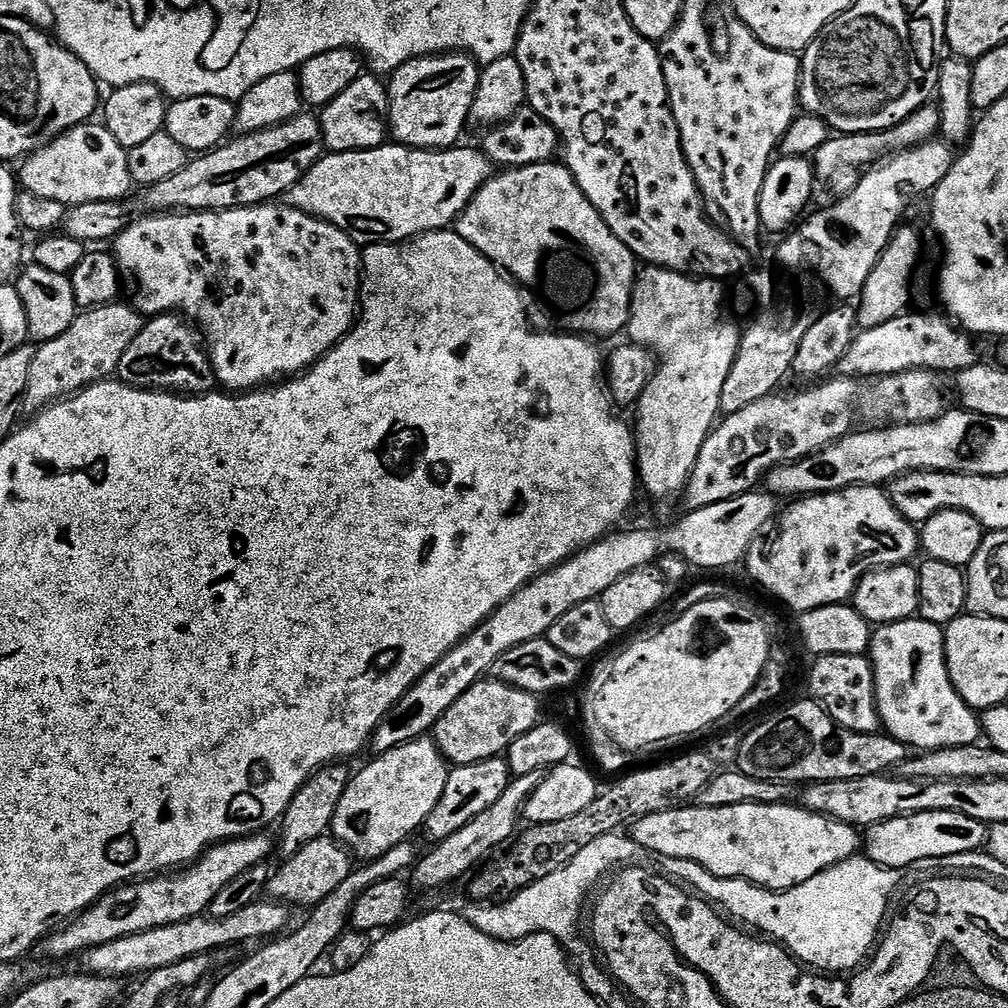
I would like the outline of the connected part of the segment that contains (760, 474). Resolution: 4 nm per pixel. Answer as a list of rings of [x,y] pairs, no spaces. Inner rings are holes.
[[[915,368],[909,372],[899,372],[896,376],[882,376],[873,379],[871,382],[865,382],[860,378],[853,378],[850,376],[837,375],[836,380],[833,378],[825,379],[817,388],[808,388],[805,392],[784,392],[781,391],[779,394],[773,394],[767,396],[766,398],[758,398],[758,402],[754,402],[750,406],[746,406],[746,410],[738,410],[734,414],[729,416],[724,416],[723,419],[719,421],[713,427],[711,434],[706,438],[706,442],[702,446],[702,450],[698,454],[698,462],[694,466],[694,470],[690,474],[690,478],[684,486],[684,491],[682,493],[682,501],[684,500],[684,508],[689,512],[698,510],[699,508],[705,508],[706,506],[714,506],[718,502],[726,502],[730,498],[735,496],[741,496],[747,492],[753,491],[763,481],[764,477],[768,475],[768,471],[771,468],[777,468],[779,464],[789,464],[795,460],[801,460],[804,456],[809,456],[814,454],[818,450],[822,450],[827,444],[833,444],[835,440],[842,439],[843,436],[848,435],[849,432],[853,431],[854,425],[852,424],[856,420],[856,411],[861,408],[864,411],[864,416],[869,421],[867,422],[872,426],[891,426],[894,424],[925,424],[931,420],[937,420],[942,413],[946,411],[949,407],[948,396],[944,393],[944,380],[945,377],[938,372],[928,372],[924,368]]]

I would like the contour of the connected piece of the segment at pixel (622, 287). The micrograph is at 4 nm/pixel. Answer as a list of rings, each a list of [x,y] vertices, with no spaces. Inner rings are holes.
[[[549,162],[546,164],[531,164],[525,168],[509,168],[507,170],[497,171],[486,183],[480,187],[478,194],[474,194],[472,201],[462,210],[460,217],[456,219],[454,231],[470,246],[478,249],[484,257],[497,268],[503,270],[521,289],[526,290],[540,303],[540,308],[553,320],[555,327],[564,334],[587,334],[589,337],[612,336],[616,331],[623,329],[628,323],[628,304],[632,301],[632,286],[636,283],[636,274],[638,271],[638,261],[634,253],[606,226],[602,214],[594,210],[590,198],[582,194],[578,182],[570,174],[570,170],[564,167],[560,162]]]

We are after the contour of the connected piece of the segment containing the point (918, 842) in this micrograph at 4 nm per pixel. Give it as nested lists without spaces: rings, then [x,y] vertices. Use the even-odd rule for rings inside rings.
[[[957,811],[919,812],[890,818],[867,828],[862,836],[862,852],[883,868],[905,868],[914,862],[979,851],[987,841],[987,829],[980,820]]]

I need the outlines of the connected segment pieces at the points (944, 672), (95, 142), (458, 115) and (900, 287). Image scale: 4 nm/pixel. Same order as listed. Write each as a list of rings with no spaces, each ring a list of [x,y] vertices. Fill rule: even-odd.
[[[919,618],[879,625],[870,645],[872,678],[876,687],[876,709],[883,731],[912,750],[953,748],[977,743],[981,739],[979,715],[958,694],[946,666],[944,628]]]
[[[100,122],[79,124],[68,132],[57,136],[44,148],[32,153],[19,165],[18,180],[23,191],[33,192],[42,198],[54,198],[65,206],[75,206],[91,200],[123,201],[124,195],[134,188],[132,175],[128,170],[128,153],[118,142],[114,142],[114,134]]]
[[[462,52],[420,56],[397,68],[386,84],[391,139],[407,148],[439,150],[453,147],[464,132],[464,123],[469,123],[472,115],[481,71],[481,65]]]
[[[901,226],[896,229],[888,247],[881,254],[872,273],[864,280],[864,286],[858,297],[856,323],[861,329],[882,326],[882,322],[890,322],[890,318],[898,318],[909,311],[908,303],[912,300],[912,279],[916,276],[916,267],[920,264],[920,255],[924,252],[924,244],[920,241],[920,232],[916,228]]]

